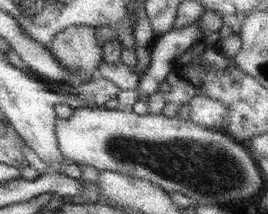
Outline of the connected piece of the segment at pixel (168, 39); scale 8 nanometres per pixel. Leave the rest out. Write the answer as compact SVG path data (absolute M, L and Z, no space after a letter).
M198 22L186 27L178 27L156 38L151 51L150 66L141 75L139 83L133 90L121 90L117 95L118 104L122 109L132 109L138 94L152 95L159 89L159 84L166 80L174 69L176 57L186 52L195 42L205 38Z

